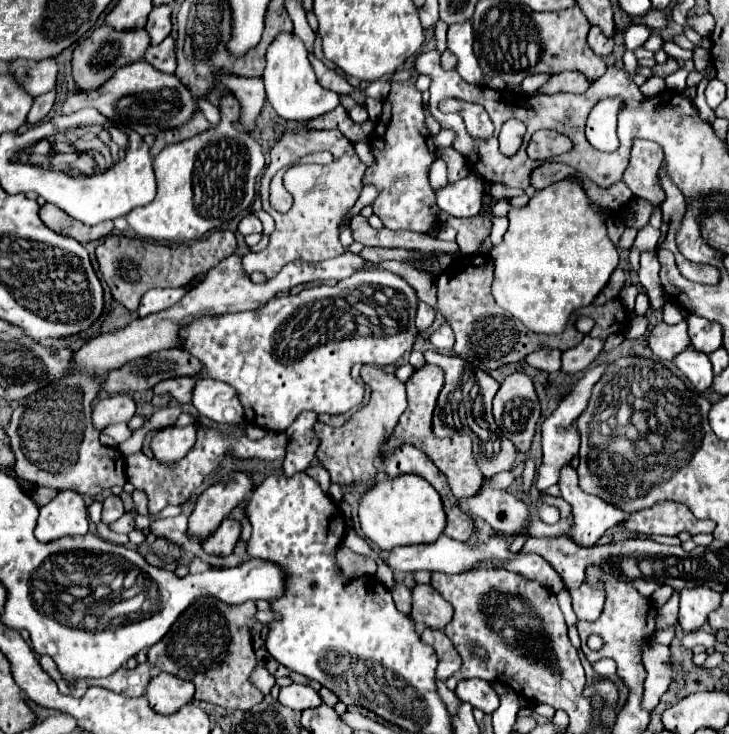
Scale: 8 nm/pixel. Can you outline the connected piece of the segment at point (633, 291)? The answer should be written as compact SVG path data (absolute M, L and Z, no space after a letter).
M628 284L628 286L620 292L620 300L622 300L622 304L628 308L628 312L634 310L634 298L636 298L638 292L640 292L640 290L638 290L638 286L634 286L634 284Z

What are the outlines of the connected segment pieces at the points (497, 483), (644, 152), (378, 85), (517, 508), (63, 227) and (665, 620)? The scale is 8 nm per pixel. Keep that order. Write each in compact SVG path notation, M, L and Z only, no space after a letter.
M521 462L513 471L501 472L492 478L485 478L483 487L493 487L499 489L507 489L516 478L519 478L525 468L525 462Z
M636 140L632 146L630 164L624 172L626 186L640 198L652 200L652 204L664 202L664 192L656 184L656 176L662 166L662 160L664 160L662 148L656 142Z
M376 80L366 88L366 96L372 96L372 98L378 98L378 100L384 100L390 92L390 84L388 80Z
M482 488L476 496L466 500L466 512L490 522L492 534L516 536L526 530L530 520L530 506L514 498L506 490Z
M44 204L40 208L40 220L56 234L70 236L70 238L78 240L80 244L86 244L92 240L102 240L104 236L108 236L114 230L112 222L100 222L96 226L88 226L78 220L72 220L64 210L60 210L52 204Z
M674 591L670 599L656 610L656 628L668 630L678 620L680 592Z

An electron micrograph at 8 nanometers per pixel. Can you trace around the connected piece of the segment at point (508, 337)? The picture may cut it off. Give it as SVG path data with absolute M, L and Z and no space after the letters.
M472 254L456 258L436 278L438 306L456 334L456 344L454 344L456 356L464 358L466 362L482 370L494 370L504 364L520 362L530 352L536 352L540 348L552 348L548 344L558 344L558 350L568 350L584 340L584 334L576 330L576 318L570 320L568 328L556 336L544 336L524 328L520 320L508 316L508 312L504 312L504 308L500 308L492 300L492 276L494 276L492 258L486 254Z

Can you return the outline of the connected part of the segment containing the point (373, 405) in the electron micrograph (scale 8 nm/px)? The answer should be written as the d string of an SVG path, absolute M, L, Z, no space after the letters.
M376 366L362 368L362 380L370 386L372 396L366 406L356 410L346 424L340 428L326 426L322 422L314 424L314 432L320 438L316 450L316 460L330 472L332 482L338 486L350 486L356 482L374 482L376 480L376 462L384 458L384 446L396 428L400 414L406 410L406 388L394 376L386 374Z

